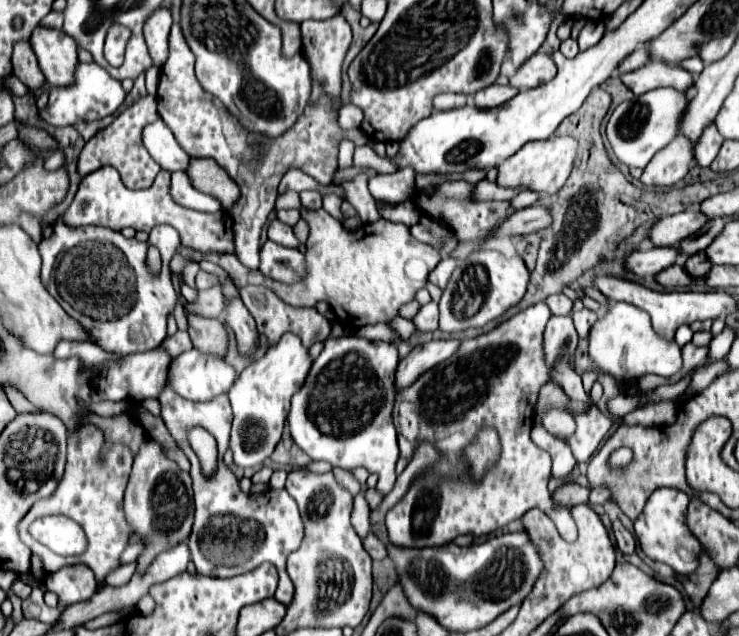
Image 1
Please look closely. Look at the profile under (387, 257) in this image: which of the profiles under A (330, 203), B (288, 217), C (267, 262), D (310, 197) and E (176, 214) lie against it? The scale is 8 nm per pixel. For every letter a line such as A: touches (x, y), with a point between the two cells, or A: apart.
A: touches (331, 215)
B: touches (291, 208)
C: touches (285, 283)
D: touches (306, 208)
E: touches (206, 252)

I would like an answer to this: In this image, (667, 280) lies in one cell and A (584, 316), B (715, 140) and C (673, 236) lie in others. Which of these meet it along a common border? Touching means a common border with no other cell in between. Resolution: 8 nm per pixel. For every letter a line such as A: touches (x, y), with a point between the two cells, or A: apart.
A: apart
B: apart
C: apart

